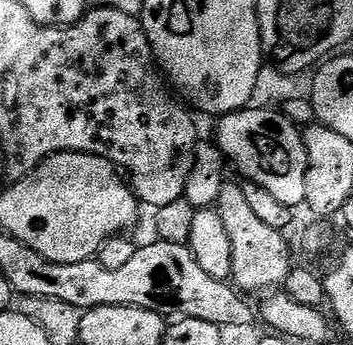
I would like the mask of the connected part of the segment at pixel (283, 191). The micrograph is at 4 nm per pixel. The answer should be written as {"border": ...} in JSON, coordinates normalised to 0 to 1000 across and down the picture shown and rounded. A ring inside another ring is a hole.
{"border":[[[697,310],[626,336],[606,409],[637,464],[691,507],[700,528],[756,548],[771,571],[824,606],[853,603],[870,571],[870,438],[853,377],[785,319]]]}

